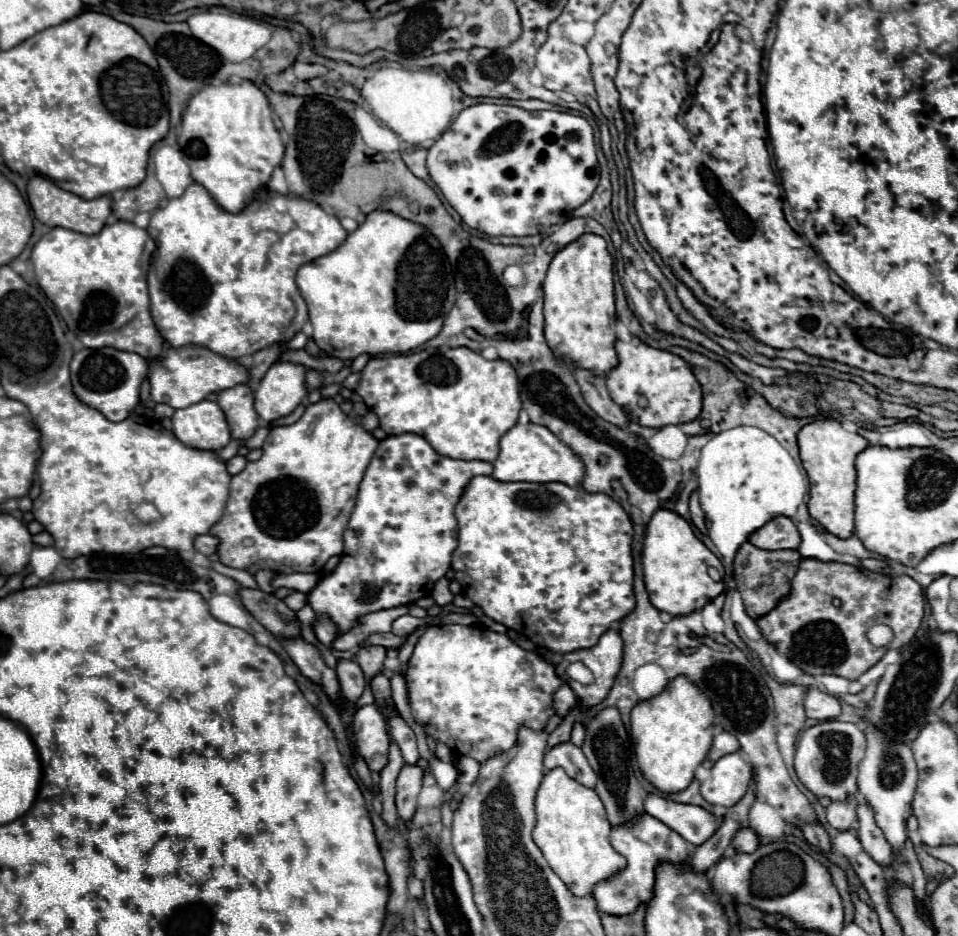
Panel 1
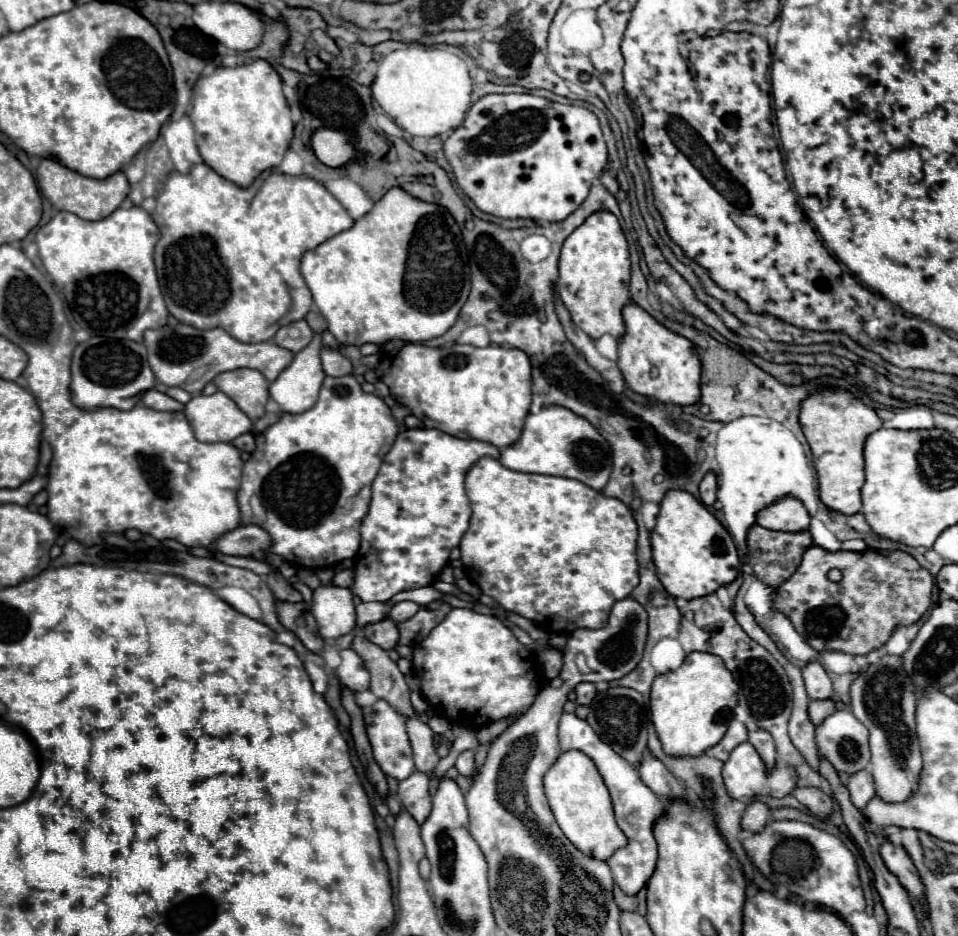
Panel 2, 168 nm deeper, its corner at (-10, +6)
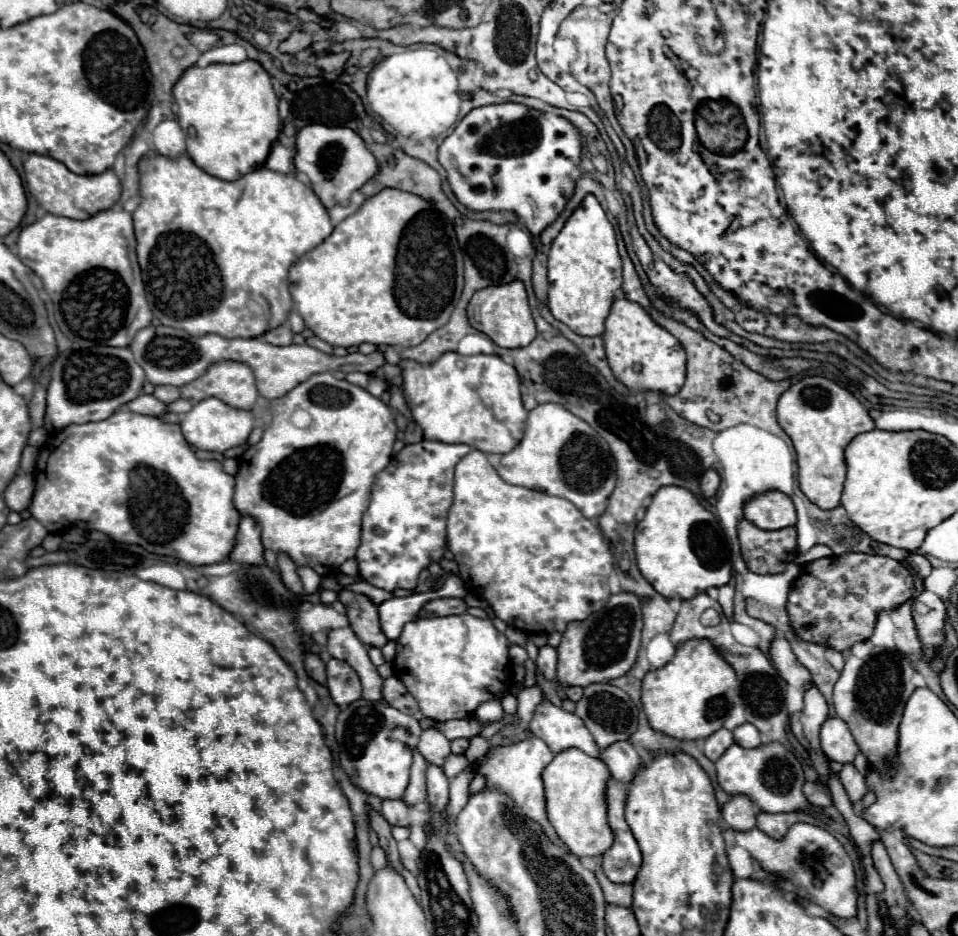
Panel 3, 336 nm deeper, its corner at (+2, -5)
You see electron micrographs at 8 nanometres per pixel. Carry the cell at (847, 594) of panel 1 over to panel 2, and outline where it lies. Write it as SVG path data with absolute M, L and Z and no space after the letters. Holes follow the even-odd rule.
M809 547L803 555L797 571L779 585L775 609L781 611L799 631L799 635L817 651L843 651L851 655L865 655L891 637L893 629L899 625L915 623L931 605L933 577L927 569L919 565L915 557L905 551L875 551L867 549L863 553L855 551L825 551L821 547ZM829 569L841 569L841 581L829 581Z

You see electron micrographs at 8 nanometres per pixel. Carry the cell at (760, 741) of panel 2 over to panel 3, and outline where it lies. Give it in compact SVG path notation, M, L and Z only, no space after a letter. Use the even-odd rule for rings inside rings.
M741 724L733 730L733 736L735 736L735 742L743 748L759 748L761 746L761 734L759 730L753 726L753 724Z

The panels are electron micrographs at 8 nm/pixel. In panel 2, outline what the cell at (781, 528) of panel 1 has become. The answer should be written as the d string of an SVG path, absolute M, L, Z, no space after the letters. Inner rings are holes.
M787 495L757 513L757 523L773 531L803 531L809 527L809 513L805 505Z

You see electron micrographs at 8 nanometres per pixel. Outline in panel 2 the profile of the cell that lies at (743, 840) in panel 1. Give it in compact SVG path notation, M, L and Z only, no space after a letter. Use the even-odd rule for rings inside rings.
M751 801L743 813L741 827L751 833L759 833L769 819L771 819L771 809L763 801Z

